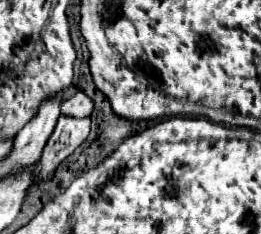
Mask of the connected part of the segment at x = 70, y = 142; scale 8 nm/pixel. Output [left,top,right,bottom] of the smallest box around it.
[40,115,90,181]

